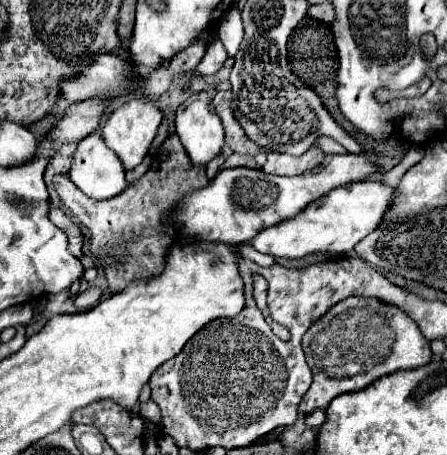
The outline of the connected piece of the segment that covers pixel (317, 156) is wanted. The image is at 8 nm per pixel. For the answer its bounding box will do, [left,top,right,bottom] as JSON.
[263,142,325,176]

